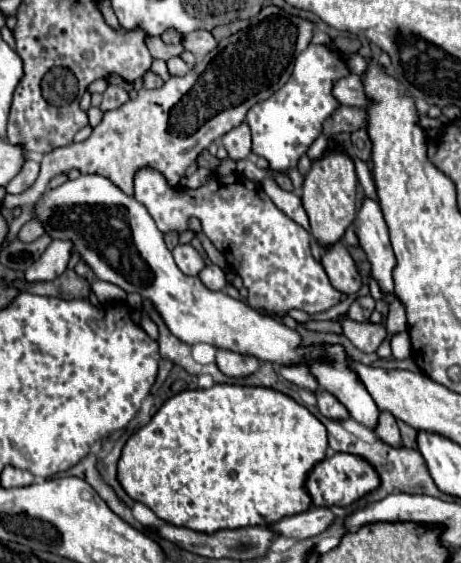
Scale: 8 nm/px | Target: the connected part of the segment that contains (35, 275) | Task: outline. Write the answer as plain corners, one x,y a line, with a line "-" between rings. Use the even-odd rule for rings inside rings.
53,240
43,252
43,256
25,272
25,278
31,282
39,282
61,276
67,268
71,252
73,252
71,240

